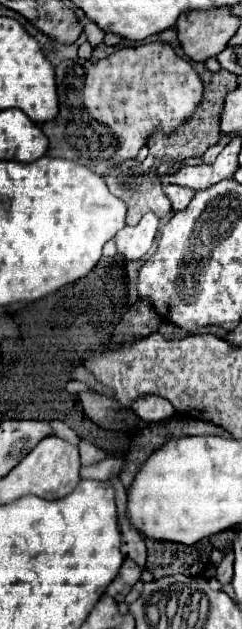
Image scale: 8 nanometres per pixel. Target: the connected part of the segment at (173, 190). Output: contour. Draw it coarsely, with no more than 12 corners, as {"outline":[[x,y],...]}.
{"outline":[[165,185],[173,209],[189,205],[195,189],[183,185]]}

